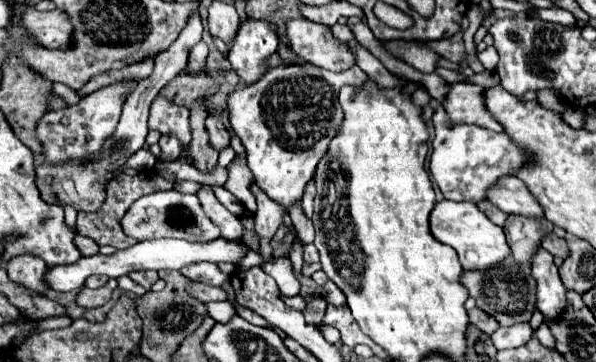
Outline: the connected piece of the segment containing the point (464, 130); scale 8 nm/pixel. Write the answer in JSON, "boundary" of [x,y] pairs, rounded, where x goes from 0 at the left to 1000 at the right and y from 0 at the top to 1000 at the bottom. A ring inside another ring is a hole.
{"boundary":[[[728,271],[721,276],[721,293],[728,298],[725,343],[732,359],[725,392],[728,420],[721,431],[721,475],[745,547],[762,558],[802,558],[815,547],[815,519],[822,519],[822,508],[829,508],[842,481],[859,481],[859,464],[872,464],[872,425],[852,376],[812,354],[792,354],[785,343],[758,343],[745,298]]]}

